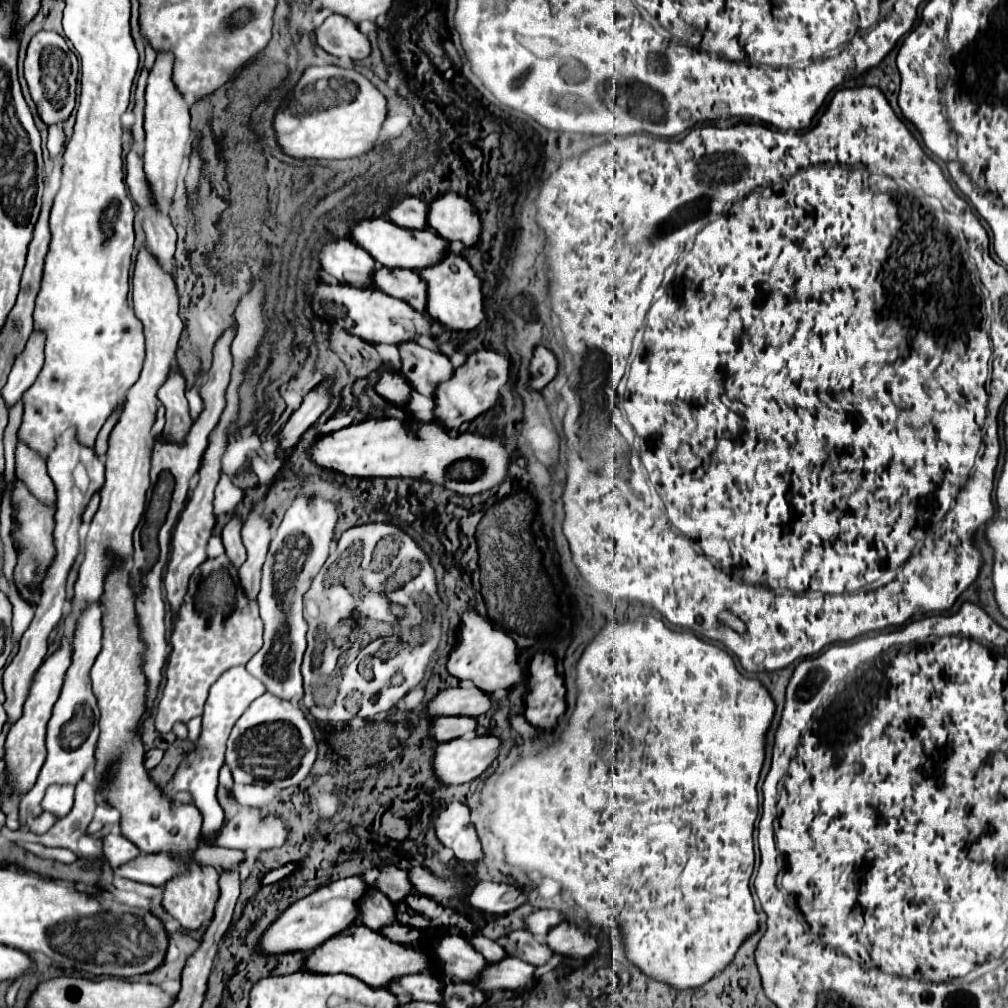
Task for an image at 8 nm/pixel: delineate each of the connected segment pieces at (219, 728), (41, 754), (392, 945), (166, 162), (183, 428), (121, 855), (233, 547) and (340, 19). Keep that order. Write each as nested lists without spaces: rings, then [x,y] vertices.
[[[243,666],[227,670],[209,690],[209,698],[205,702],[205,712],[203,712],[203,730],[201,730],[197,748],[193,752],[189,752],[189,756],[177,768],[177,774],[173,780],[173,790],[175,792],[191,792],[195,806],[203,814],[203,832],[205,834],[217,832],[223,824],[223,808],[219,806],[215,792],[217,792],[219,768],[223,764],[223,754],[225,754],[225,740],[227,740],[233,724],[237,722],[237,718],[261,694],[265,694],[265,684],[261,684],[261,680],[253,678]]]
[[[61,638],[59,640],[59,646],[55,648],[53,654],[49,654],[45,658],[45,662],[41,664],[41,668],[37,670],[35,674],[35,682],[31,684],[31,690],[29,690],[29,698],[23,706],[23,716],[11,726],[9,734],[7,734],[7,740],[5,740],[5,762],[7,762],[7,772],[9,772],[9,786],[11,790],[19,792],[21,796],[35,784],[37,776],[39,776],[39,770],[45,762],[45,734],[47,734],[47,722],[53,714],[53,706],[61,694],[61,686],[63,686],[63,680],[65,680],[65,670],[71,666],[71,656],[73,656],[73,650],[71,650],[71,638]]]
[[[353,924],[343,934],[329,938],[321,948],[313,950],[305,960],[305,968],[317,974],[339,974],[339,972],[351,974],[373,988],[381,988],[401,976],[429,972],[433,970],[433,962],[429,960],[429,954],[423,952],[421,948],[401,946],[399,942],[383,938],[381,932],[369,930],[367,926],[361,924],[359,926]]]
[[[159,54],[155,60],[153,70],[149,72],[147,92],[145,92],[145,176],[149,182],[149,188],[153,190],[153,198],[157,206],[167,210],[173,202],[173,194],[179,182],[179,170],[191,140],[191,128],[189,128],[189,104],[185,98],[177,92],[173,80],[173,56],[171,54]]]
[[[177,370],[171,372],[167,382],[159,388],[157,396],[167,410],[165,414],[167,424],[163,428],[163,438],[167,442],[185,442],[185,434],[189,434],[193,420],[189,416],[183,376]]]
[[[113,828],[105,838],[103,838],[103,858],[111,866],[119,866],[121,862],[129,862],[129,858],[141,856],[141,850],[133,846],[127,838],[121,838],[117,828]]]
[[[233,516],[229,520],[229,524],[223,528],[225,552],[235,566],[241,566],[245,562],[245,546],[241,542],[241,526],[243,526],[243,520],[239,516]]]
[[[329,16],[317,28],[317,44],[329,54],[341,58],[349,56],[351,60],[363,60],[371,54],[369,38],[345,16]]]

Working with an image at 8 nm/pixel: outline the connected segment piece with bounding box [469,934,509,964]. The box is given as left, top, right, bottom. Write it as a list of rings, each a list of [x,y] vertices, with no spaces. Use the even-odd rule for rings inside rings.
[[[481,934],[471,936],[469,942],[475,946],[477,952],[481,952],[481,954],[483,954],[489,962],[493,962],[493,964],[495,964],[495,962],[501,962],[501,960],[505,960],[505,958],[509,956],[509,952],[505,950],[503,944],[495,942],[495,940],[489,940],[489,938],[481,936]]]

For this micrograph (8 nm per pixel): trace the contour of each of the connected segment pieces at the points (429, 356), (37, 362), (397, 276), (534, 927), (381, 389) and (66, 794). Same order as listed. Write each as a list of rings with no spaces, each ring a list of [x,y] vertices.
[[[415,342],[401,344],[399,350],[401,374],[419,394],[433,396],[437,386],[453,376],[453,366],[445,354],[435,354]]]
[[[35,330],[29,336],[29,342],[25,344],[25,350],[17,356],[17,362],[13,364],[13,370],[9,374],[9,380],[5,384],[5,388],[1,390],[5,404],[11,408],[25,390],[29,390],[29,386],[33,386],[37,374],[43,368],[43,342],[45,342],[45,334],[41,330]]]
[[[379,268],[375,272],[375,284],[381,292],[405,300],[409,306],[413,306],[419,312],[425,312],[425,282],[421,282],[421,274],[413,270],[391,270],[391,268]]]
[[[537,910],[527,918],[527,930],[535,934],[537,938],[543,938],[545,932],[549,932],[553,926],[561,924],[565,920],[565,914],[559,910]]]
[[[383,372],[375,390],[383,398],[387,398],[389,402],[395,402],[395,404],[407,404],[411,398],[409,384],[397,372]]]
[[[65,784],[65,786],[49,786],[41,806],[43,810],[53,812],[59,818],[63,818],[73,808],[73,802],[75,802],[75,788]]]

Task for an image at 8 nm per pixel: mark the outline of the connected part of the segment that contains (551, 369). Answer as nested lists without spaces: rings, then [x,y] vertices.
[[[537,346],[535,348],[535,356],[531,360],[531,374],[533,374],[533,380],[531,380],[531,388],[535,390],[541,390],[545,388],[557,374],[557,358],[553,356],[551,350],[543,348],[543,346]]]

